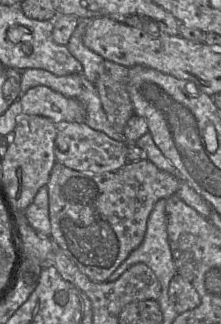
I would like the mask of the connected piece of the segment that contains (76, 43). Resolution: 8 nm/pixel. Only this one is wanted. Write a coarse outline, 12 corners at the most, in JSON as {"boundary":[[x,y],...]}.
{"boundary":[[79,20],[67,48],[94,84],[105,59],[83,44],[87,21]]}

